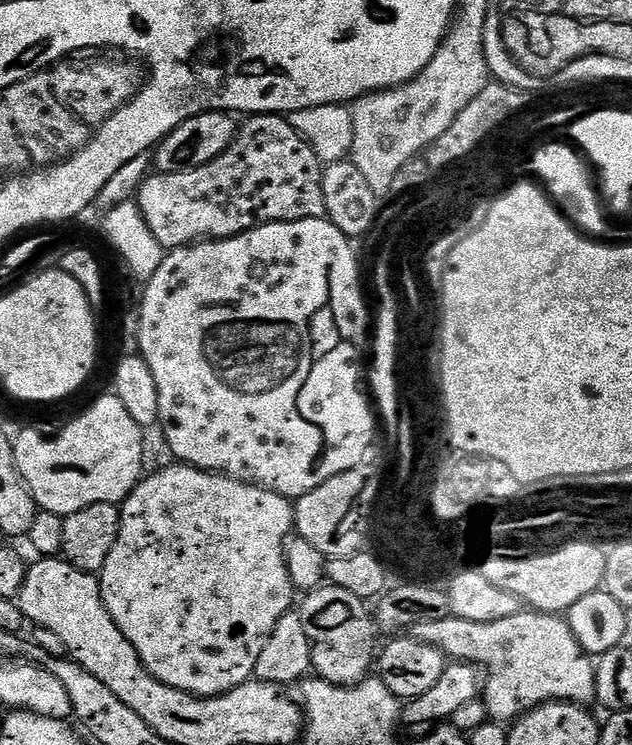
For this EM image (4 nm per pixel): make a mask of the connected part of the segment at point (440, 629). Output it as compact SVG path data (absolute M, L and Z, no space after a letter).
M521 610L514 618L498 618L498 622L466 622L448 615L442 621L422 622L414 629L415 639L434 646L452 662L479 666L486 675L482 680L482 699L489 721L511 725L520 717L544 704L563 702L588 706L596 698L596 666L593 657L578 646L574 630L563 615L535 610Z

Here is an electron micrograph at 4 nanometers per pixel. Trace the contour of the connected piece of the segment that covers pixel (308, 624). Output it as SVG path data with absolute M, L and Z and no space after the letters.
M321 586L299 601L298 611L312 647L312 666L319 679L331 684L358 684L373 671L378 656L378 629L373 613L362 598L335 586Z

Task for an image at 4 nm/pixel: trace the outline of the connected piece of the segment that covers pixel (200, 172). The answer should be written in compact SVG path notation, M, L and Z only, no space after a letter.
M256 114L245 124L239 125L236 138L231 146L223 152L218 158L214 158L214 162L210 162L206 166L198 166L194 170L186 170L185 172L161 172L152 174L152 177L145 182L140 188L140 200L138 199L138 207L146 226L150 226L150 230L154 234L154 238L158 238L158 242L165 250L173 248L186 248L189 244L197 242L207 242L209 240L229 240L231 236L237 236L243 232L249 232L251 228L258 228L262 224L281 224L282 222L298 222L306 218L325 219L326 216L326 198L324 197L324 168L320 159L314 154L314 150L309 146L307 140L294 130L291 119L285 118L280 114Z

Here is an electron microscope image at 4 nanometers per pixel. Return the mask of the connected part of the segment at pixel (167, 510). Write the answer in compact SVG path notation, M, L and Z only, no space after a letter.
M176 462L173 465L173 468L164 468L153 476L145 475L135 490L124 499L120 508L120 533L114 542L114 550L110 550L110 558L106 558L104 569L98 574L100 596L110 618L116 623L118 630L122 630L130 646L134 646L145 670L154 679L171 688L187 692L189 696L220 696L255 677L258 654L262 654L262 646L266 646L268 635L287 612L293 611L294 589L284 561L284 550L294 532L296 513L293 501L287 496L259 488L256 484L232 480L229 476L205 472L203 468L194 468L191 464Z

